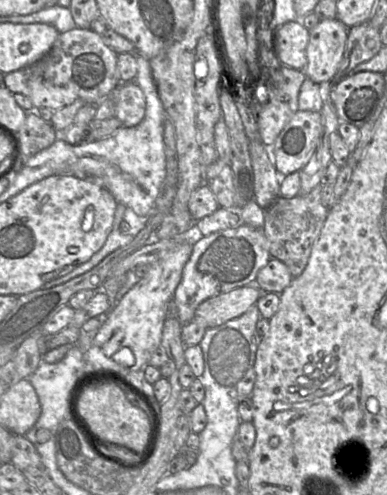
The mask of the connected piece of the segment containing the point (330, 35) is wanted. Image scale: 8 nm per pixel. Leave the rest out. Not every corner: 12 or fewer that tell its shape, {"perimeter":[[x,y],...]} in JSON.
{"perimeter":[[337,18],[309,30],[305,75],[330,85],[348,28]]}

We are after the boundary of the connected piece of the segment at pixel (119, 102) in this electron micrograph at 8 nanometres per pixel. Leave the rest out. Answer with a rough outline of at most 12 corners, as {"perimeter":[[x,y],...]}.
{"perimeter":[[136,82],[121,83],[109,97],[124,127],[143,121],[146,100]]}

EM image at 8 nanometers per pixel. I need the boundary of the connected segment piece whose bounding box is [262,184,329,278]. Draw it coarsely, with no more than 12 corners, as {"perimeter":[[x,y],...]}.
{"perimeter":[[322,184],[265,210],[271,258],[292,277],[307,266],[329,209]]}

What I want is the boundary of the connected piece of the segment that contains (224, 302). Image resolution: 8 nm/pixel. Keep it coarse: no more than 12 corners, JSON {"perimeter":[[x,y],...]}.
{"perimeter":[[245,286],[208,298],[192,321],[207,329],[243,315],[262,294]]}

